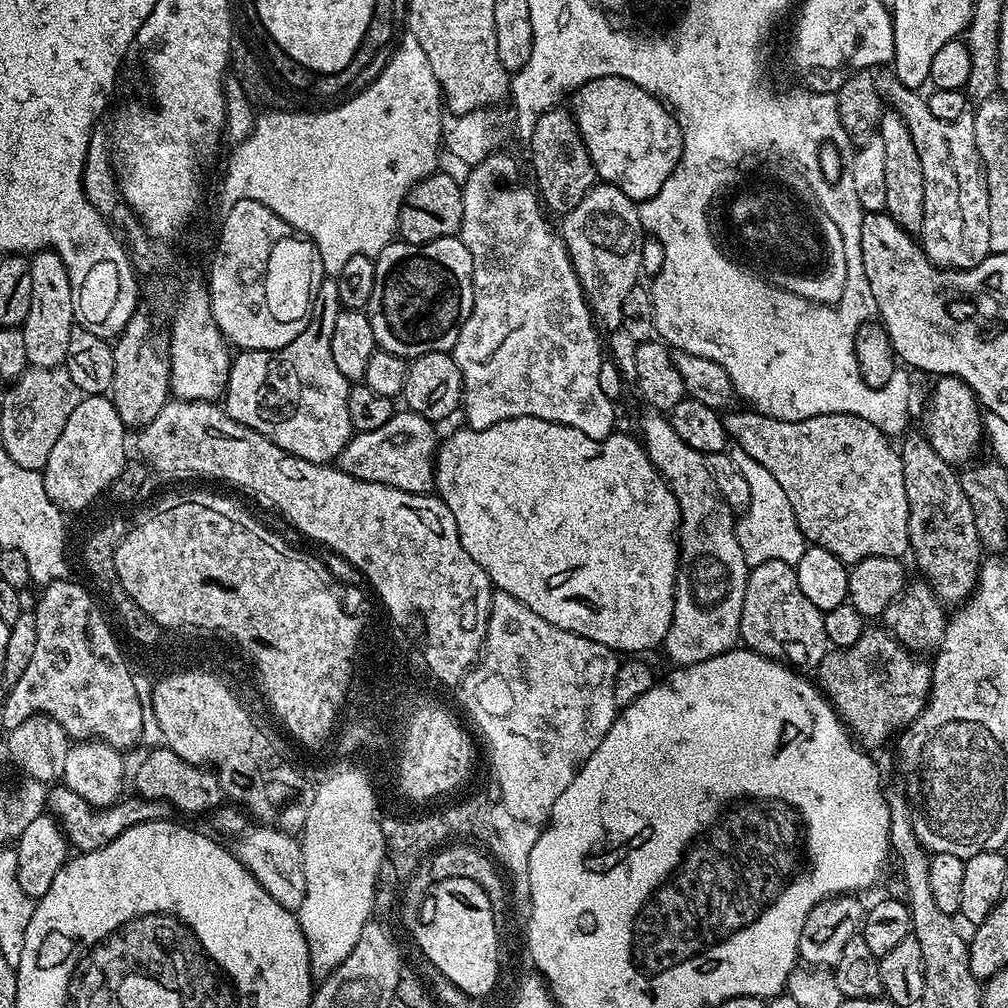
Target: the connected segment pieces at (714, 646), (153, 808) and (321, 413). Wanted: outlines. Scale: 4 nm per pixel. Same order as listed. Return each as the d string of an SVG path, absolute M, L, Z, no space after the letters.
M655 410L645 411L645 416L640 420L640 432L642 437L642 443L644 445L645 452L648 453L648 457L652 459L652 465L660 472L660 480L663 483L668 483L668 488L672 491L672 496L676 499L676 508L680 511L680 524L678 520L678 536L680 532L680 564L675 565L676 570L676 583L674 585L674 599L672 602L672 618L668 621L668 629L664 635L662 641L662 649L673 660L673 665L687 666L690 664L697 664L703 660L709 660L715 656L721 656L723 652L733 651L737 647L740 640L740 619L742 618L742 602L744 601L744 595L746 594L746 582L748 581L748 573L750 571L748 563L744 560L742 554L742 546L738 546L738 538L736 537L736 525L734 523L734 513L729 508L727 502L723 500L718 494L718 490L714 486L714 478L710 478L710 470L706 466L704 461L705 453L694 450L690 446L686 446L686 442L682 442L682 438L678 438L678 434L674 431L674 426L670 426L667 415Z
M63 782L48 788L47 815L59 824L64 831L64 837L68 839L69 845L77 853L93 852L118 838L126 830L134 826L142 826L146 822L168 822L173 819L174 809L161 800L148 800L139 794L128 794L116 801L108 808L99 810L86 802L86 798L78 798L74 790L70 790Z
M325 278L320 284L320 289L316 291L316 297L312 300L312 313L308 315L308 321L302 330L302 334L298 334L298 338L294 338L294 342L290 342L281 348L275 348L272 352L237 351L232 362L232 369L228 375L228 389L225 390L222 397L222 406L230 414L230 418L234 418L234 422L242 422L242 426L250 426L250 430L254 430L258 434L270 438L270 442L274 442L282 450L286 450L288 455L297 456L315 464L328 464L335 461L342 449L348 444L348 439L354 435L352 423L350 422L350 406L348 405L350 382L342 374L342 370L338 370L338 365L334 363L334 353L330 350L330 337L334 335L334 322L341 310L340 299L338 298L338 286L335 279Z

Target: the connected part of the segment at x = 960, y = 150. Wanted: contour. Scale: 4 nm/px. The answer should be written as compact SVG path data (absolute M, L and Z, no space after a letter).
M884 70L876 76L876 85L887 107L896 112L906 122L910 138L918 150L918 159L922 162L922 179L926 181L926 206L924 221L918 239L930 262L937 268L973 268L990 255L990 202L988 187L984 181L984 164L980 161L978 146L974 138L974 115L964 112L962 118L954 122L942 122L930 114L927 99L917 89L902 86L891 70Z

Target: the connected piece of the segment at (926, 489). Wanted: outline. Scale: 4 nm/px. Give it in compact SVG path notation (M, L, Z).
M909 431L899 441L898 451L902 458L902 478L906 482L908 547L913 553L916 551L919 575L927 580L928 585L936 592L937 598L944 601L945 605L959 606L975 592L976 579L980 577L982 545L978 538L978 530L974 526L974 510L970 510L970 502L966 502L966 494L962 494L957 469L935 453L923 431Z

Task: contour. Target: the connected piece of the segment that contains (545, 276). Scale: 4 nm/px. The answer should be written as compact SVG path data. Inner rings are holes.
M489 154L485 156L482 163L475 165L468 175L468 181L462 186L464 197L462 198L462 226L458 239L464 243L466 250L472 255L472 285L474 286L474 306L470 318L462 326L458 334L458 342L452 347L451 355L456 360L458 370L462 374L464 383L464 398L462 401L462 416L466 419L467 427L486 430L486 426L494 426L499 420L510 418L522 418L533 416L549 420L555 424L565 424L571 428L582 430L586 438L605 440L607 436L613 435L616 424L617 405L606 394L602 394L600 383L598 383L598 370L602 353L600 353L600 340L597 329L594 327L592 312L588 309L588 301L584 298L584 292L580 289L580 283L576 277L576 271L572 265L572 259L568 257L568 249L564 247L563 239L548 225L545 209L538 199L537 193L528 188L512 188L516 184L516 164L508 156L496 156Z

